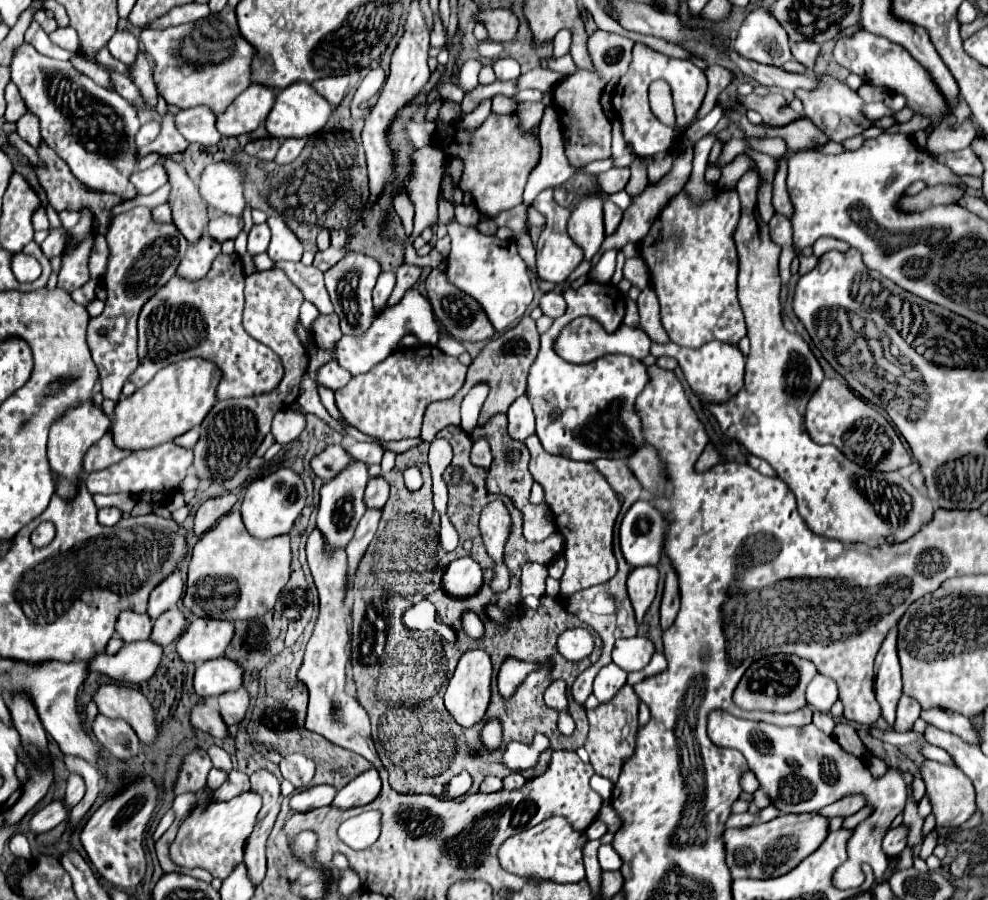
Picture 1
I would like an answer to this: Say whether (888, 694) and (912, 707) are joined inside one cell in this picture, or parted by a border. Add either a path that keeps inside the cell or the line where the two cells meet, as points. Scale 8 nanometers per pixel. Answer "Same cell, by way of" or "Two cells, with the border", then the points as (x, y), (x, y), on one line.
Two cells, with the border (892, 728), (896, 720), (896, 709), (902, 695)

